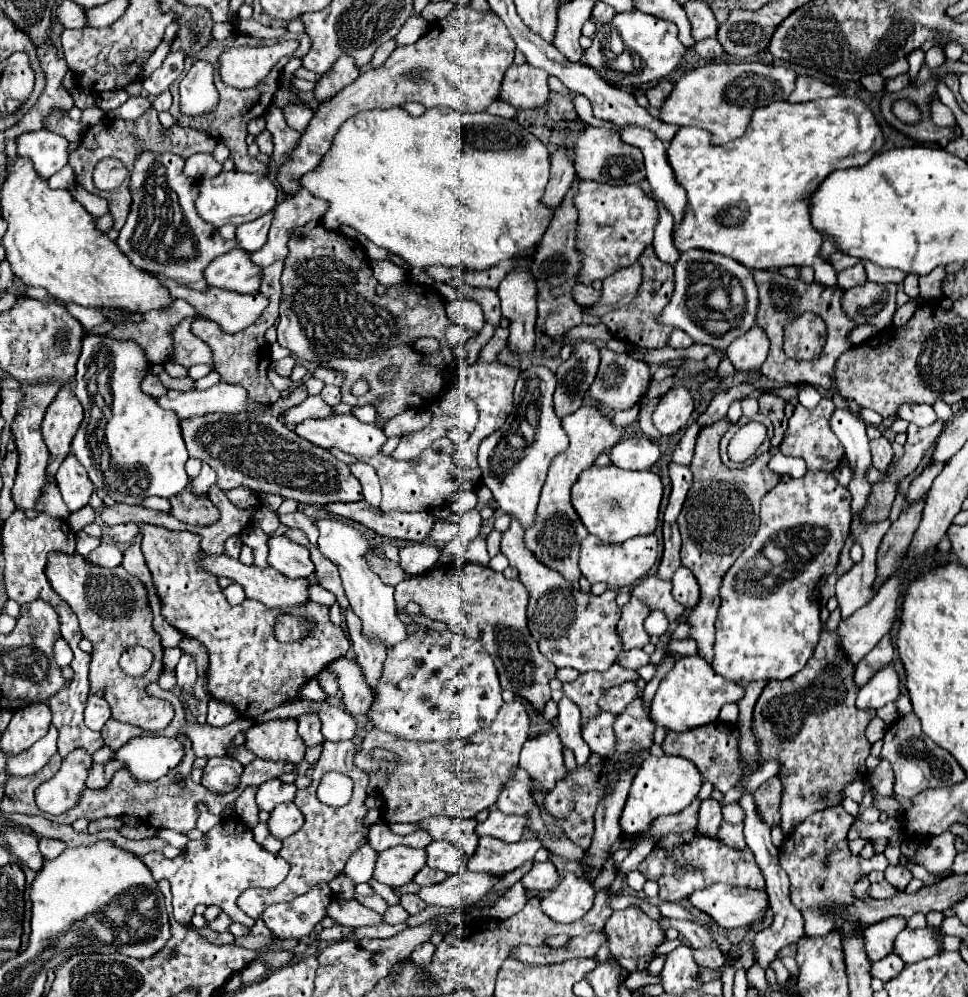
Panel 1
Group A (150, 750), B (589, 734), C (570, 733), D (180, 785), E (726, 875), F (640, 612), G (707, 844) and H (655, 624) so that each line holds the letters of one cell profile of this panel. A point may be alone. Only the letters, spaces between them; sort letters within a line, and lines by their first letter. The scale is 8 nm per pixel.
A
B
C
D
E G
F
H

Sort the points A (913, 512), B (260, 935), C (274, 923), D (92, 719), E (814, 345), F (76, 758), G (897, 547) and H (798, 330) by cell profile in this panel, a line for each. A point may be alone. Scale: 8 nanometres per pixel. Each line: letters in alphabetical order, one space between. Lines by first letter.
A G
B
C
D
E H
F

